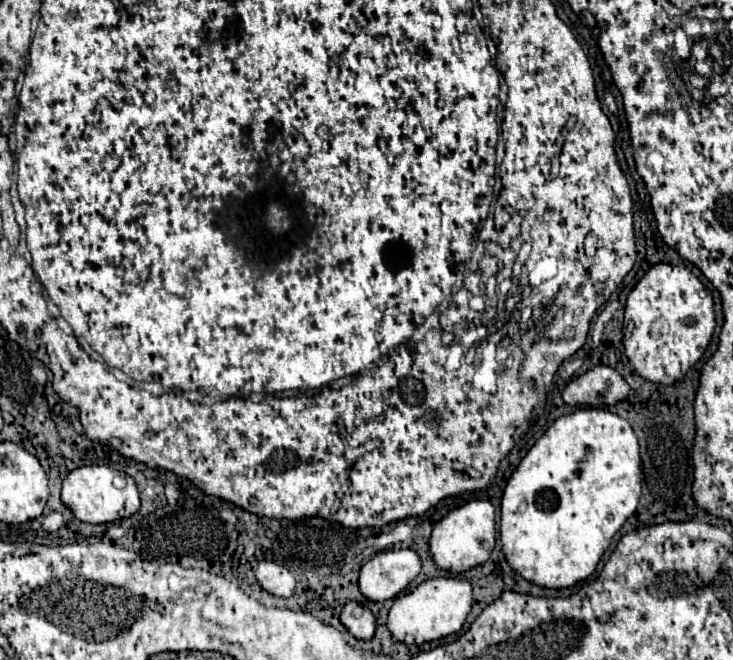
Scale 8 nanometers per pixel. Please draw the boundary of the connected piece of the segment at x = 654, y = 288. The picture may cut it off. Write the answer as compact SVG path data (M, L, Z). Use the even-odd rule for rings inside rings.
M655 264L635 284L625 302L623 348L635 372L651 382L673 384L705 352L715 330L713 298L685 266Z

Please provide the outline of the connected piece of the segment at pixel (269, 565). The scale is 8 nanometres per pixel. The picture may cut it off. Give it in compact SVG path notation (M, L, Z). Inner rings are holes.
M267 560L259 562L255 576L257 576L257 582L261 584L261 588L273 596L289 598L295 594L293 574L275 562L267 562Z

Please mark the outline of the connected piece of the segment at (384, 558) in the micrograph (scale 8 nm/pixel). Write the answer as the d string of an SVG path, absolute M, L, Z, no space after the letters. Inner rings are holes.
M385 550L375 554L359 572L359 590L371 602L385 602L401 594L421 572L413 550Z

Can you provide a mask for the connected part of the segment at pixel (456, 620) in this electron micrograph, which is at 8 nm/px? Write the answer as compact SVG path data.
M433 578L419 584L413 592L397 596L391 610L387 628L393 640L403 644L423 644L437 638L445 638L449 634L457 634L471 610L473 604L473 588L467 580L455 578Z

